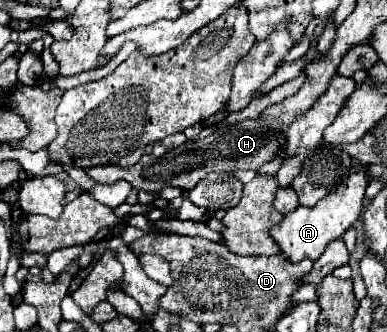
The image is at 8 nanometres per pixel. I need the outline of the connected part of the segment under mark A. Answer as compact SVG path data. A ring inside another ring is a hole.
M351 169L349 179L339 185L339 189L331 189L331 193L327 197L323 197L323 201L319 201L315 207L307 209L307 207L297 207L293 213L289 213L287 217L281 219L281 223L277 223L269 235L271 239L279 245L279 251L291 261L291 263L299 263L301 259L309 257L309 259L317 259L323 249L343 237L343 233L357 221L357 217L361 215L363 209L363 197L365 197L365 187L367 187L369 179L365 173L359 173L355 169Z

